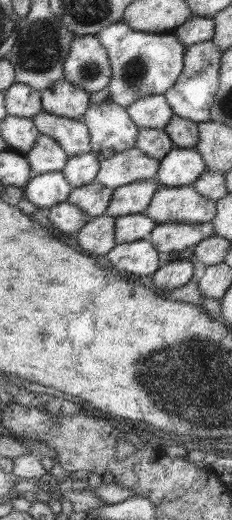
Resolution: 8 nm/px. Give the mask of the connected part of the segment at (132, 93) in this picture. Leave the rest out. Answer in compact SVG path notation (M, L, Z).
M120 21L103 27L95 36L107 51L111 69L106 86L108 99L120 107L126 108L146 96L163 95L172 87L183 68L186 48L172 32L142 33Z

